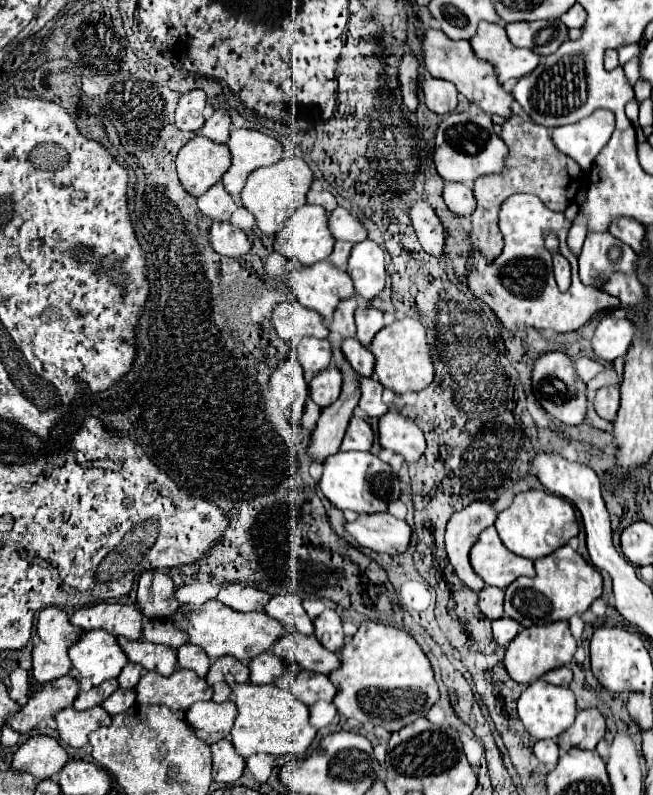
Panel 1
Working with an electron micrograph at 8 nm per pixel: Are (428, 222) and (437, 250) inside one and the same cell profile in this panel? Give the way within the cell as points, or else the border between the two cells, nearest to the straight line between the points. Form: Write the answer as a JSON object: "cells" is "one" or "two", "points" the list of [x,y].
{"cells":"one","points":[[428,237]]}

